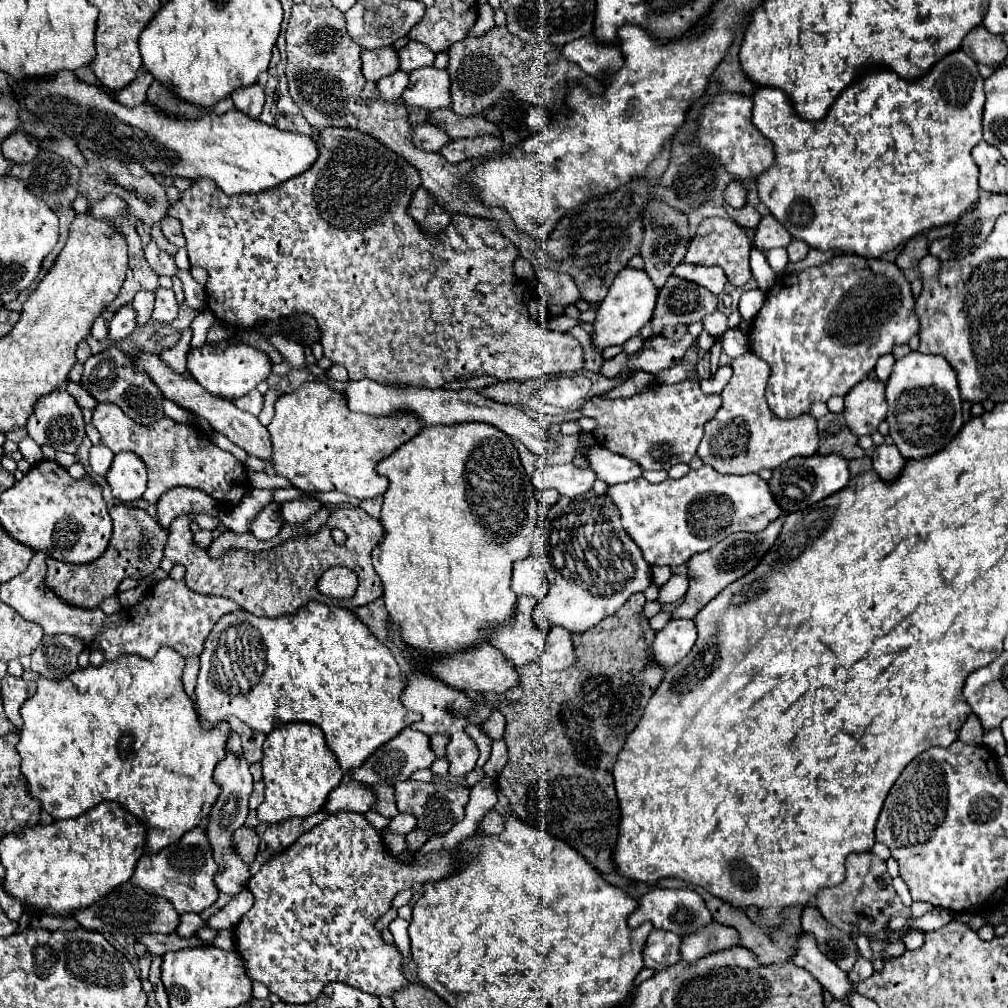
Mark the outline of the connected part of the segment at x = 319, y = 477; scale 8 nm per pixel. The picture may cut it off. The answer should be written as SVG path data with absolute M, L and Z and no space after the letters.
M304 382L298 390L284 394L274 404L274 418L268 426L274 446L274 470L278 476L288 478L302 492L328 492L338 490L358 500L374 498L384 494L388 488L388 478L376 472L380 460L396 452L404 442L414 438L422 430L422 422L414 412L398 412L390 416L370 416L352 412L346 406L344 394L330 388L326 382Z

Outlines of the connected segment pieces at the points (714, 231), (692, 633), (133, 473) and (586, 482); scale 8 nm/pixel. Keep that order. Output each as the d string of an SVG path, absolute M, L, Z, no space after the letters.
M706 218L698 230L696 236L688 244L688 252L684 256L684 262L690 264L716 264L722 266L728 280L736 286L746 284L750 278L750 266L748 266L748 254L750 254L750 242L742 228L734 220L722 220L722 218Z
M676 618L670 620L660 632L656 632L652 650L654 660L668 670L676 662L680 662L696 642L696 626L692 620Z
M116 454L106 480L118 500L132 502L146 490L146 464L136 454Z
M562 464L562 466L542 466L536 470L532 484L538 490L556 488L560 494L574 498L586 490L592 488L596 480L596 474L592 474L590 468L576 468L574 464Z

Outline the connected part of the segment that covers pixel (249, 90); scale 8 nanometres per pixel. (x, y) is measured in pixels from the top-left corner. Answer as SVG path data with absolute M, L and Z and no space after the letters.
M256 82L252 86L246 86L246 88L238 88L230 96L234 100L236 110L244 112L250 118L260 116L262 106L264 106L264 86L260 82Z

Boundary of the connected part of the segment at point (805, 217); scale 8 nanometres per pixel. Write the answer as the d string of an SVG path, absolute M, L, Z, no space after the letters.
M954 50L954 52L950 52L950 56L946 54L922 78L916 78L916 80L900 78L898 74L894 74L892 70L886 70L886 68L870 68L868 72L858 76L858 80L854 80L836 98L836 102L830 106L828 114L818 122L802 120L796 114L790 98L780 88L758 86L752 100L754 100L752 122L774 144L774 150L776 150L774 166L756 180L760 200L768 206L770 214L780 224L784 224L784 228L792 234L792 238L814 244L814 248L818 248L818 250L844 250L844 252L852 252L852 254L858 254L864 258L880 258L882 254L886 254L888 250L894 250L898 244L910 240L912 236L926 232L930 226L952 224L954 220L958 220L958 216L962 212L966 212L968 208L972 208L978 202L978 166L972 160L970 150L982 140L984 78L978 72L978 64L964 50Z

